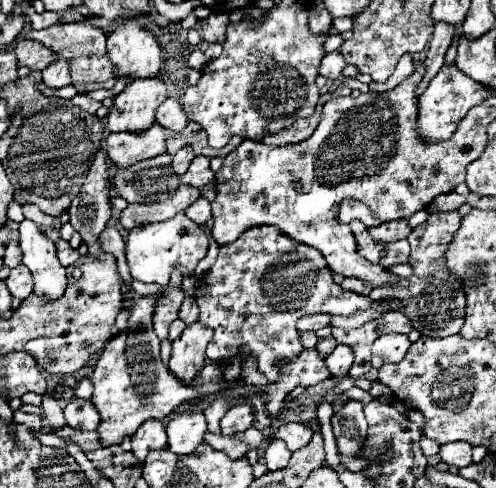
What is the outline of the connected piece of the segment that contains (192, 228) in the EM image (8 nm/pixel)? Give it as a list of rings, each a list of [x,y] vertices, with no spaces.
[[[184,213],[148,227],[136,227],[126,235],[126,261],[130,265],[132,279],[142,283],[158,283],[162,287],[168,285],[168,277],[176,267],[182,267],[186,273],[192,273],[200,259],[206,257],[208,251],[208,233],[202,227],[196,227]]]

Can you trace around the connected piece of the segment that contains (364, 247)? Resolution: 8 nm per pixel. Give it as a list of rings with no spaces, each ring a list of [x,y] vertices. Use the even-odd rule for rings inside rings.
[[[352,221],[350,229],[356,237],[358,253],[364,259],[368,259],[370,263],[378,263],[382,267],[392,267],[396,263],[408,261],[410,243],[406,239],[400,239],[400,241],[388,243],[388,245],[380,245],[380,243],[372,243],[372,237],[370,237],[370,233],[362,221]]]

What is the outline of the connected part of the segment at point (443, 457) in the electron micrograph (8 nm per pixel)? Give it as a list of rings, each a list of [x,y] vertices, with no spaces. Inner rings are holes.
[[[464,441],[456,443],[444,443],[440,447],[440,461],[450,463],[450,465],[470,465],[472,463],[472,447]]]

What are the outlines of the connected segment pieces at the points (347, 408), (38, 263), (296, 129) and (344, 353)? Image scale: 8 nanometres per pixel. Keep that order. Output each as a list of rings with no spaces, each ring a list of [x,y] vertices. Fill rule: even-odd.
[[[348,401],[338,413],[332,415],[332,427],[340,455],[352,457],[364,443],[368,423],[362,409],[364,405],[360,401]]]
[[[24,219],[18,227],[20,231],[20,247],[24,253],[22,263],[30,269],[34,279],[36,295],[46,297],[46,301],[56,301],[64,295],[68,279],[66,269],[60,265],[56,257],[54,243],[42,235],[30,219]]]
[[[318,107],[318,111],[316,111],[312,117],[308,117],[308,119],[298,119],[298,121],[296,121],[292,127],[288,127],[288,129],[282,129],[282,131],[278,131],[278,133],[268,133],[268,135],[264,135],[264,137],[262,137],[262,143],[266,143],[266,145],[300,143],[300,141],[308,139],[308,137],[314,133],[314,129],[316,129],[318,123],[320,123],[320,117],[322,117],[322,111],[320,111],[320,107]]]
[[[338,345],[328,357],[326,357],[326,365],[328,365],[328,371],[334,375],[334,377],[346,377],[348,375],[348,369],[352,367],[354,363],[354,353],[350,347],[346,345]]]

